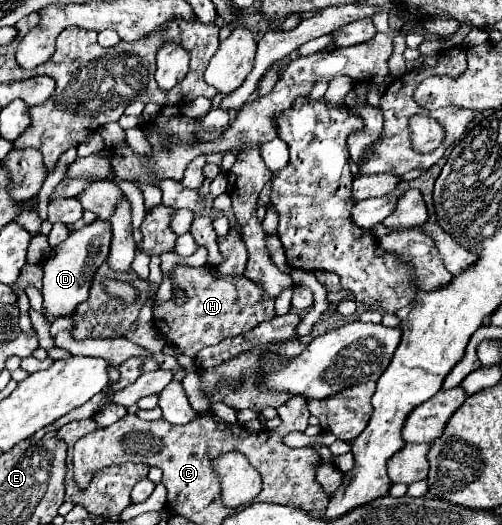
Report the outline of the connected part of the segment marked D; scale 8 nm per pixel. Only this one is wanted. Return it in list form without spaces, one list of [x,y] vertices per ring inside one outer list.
[[[96,219],[88,225],[84,225],[78,231],[72,231],[62,245],[56,245],[50,249],[50,253],[44,259],[44,281],[42,281],[42,315],[46,321],[54,321],[58,317],[72,317],[76,307],[84,301],[88,301],[88,293],[94,281],[96,271],[106,261],[110,253],[110,241],[112,241],[112,229],[108,221]]]

